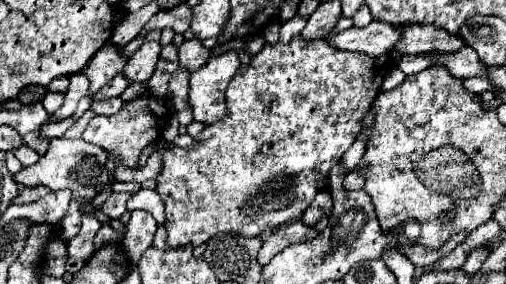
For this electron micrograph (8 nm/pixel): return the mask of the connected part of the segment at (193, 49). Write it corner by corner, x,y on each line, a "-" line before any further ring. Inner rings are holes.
192,38
192,40
184,40
184,44
178,48
178,54
180,54
180,66
194,72
206,64
210,52
202,46
198,38

